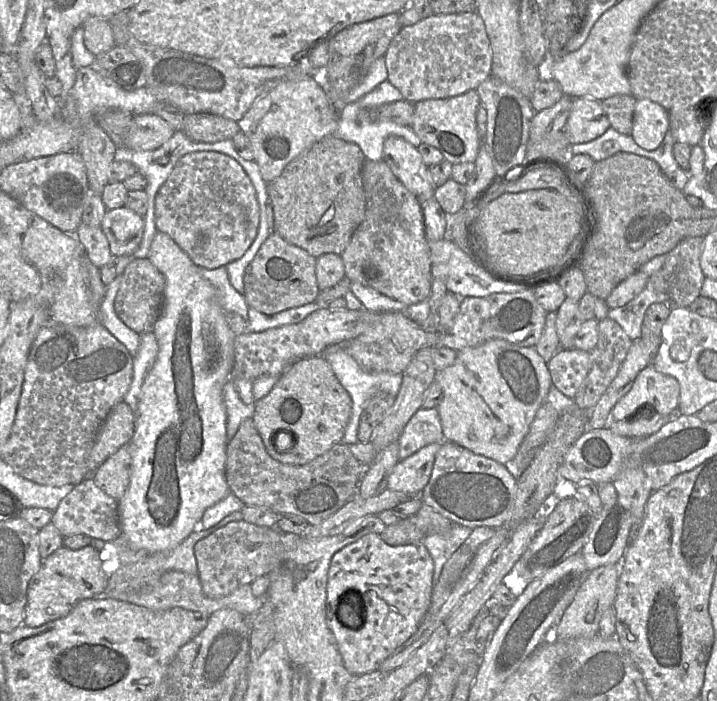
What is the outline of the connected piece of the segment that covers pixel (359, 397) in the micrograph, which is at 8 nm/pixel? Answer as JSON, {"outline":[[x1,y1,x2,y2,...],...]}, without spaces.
{"outline":[[333,344,326,348,322,355,330,364,333,372,342,386,349,392,352,399,352,413,342,442,351,445,359,442,358,429,362,412,367,406,368,401,377,392,386,392,391,396,396,396,402,384,402,373,391,372,369,372,364,370,358,362,344,349,344,345]]}

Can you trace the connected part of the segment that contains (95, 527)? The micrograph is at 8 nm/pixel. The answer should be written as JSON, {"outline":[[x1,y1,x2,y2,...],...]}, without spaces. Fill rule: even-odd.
{"outline":[[92,476,75,485,73,490,60,501,57,509,53,512,51,523,63,537,83,533,107,542,113,541,122,534,118,501,101,490,95,484]]}

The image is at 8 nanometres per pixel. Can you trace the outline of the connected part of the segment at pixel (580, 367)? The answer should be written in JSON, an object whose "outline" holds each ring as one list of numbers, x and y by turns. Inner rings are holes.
{"outline":[[559,349,547,362,552,383,562,394,574,398,591,367,590,351]]}

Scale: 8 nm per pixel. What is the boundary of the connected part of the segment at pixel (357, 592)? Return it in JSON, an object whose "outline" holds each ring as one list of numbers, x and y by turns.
{"outline":[[375,533,363,536,333,555,328,572,325,619,336,640,344,666,353,676,377,670,381,663,414,635,431,604,433,570,432,557,422,541,389,545]]}

